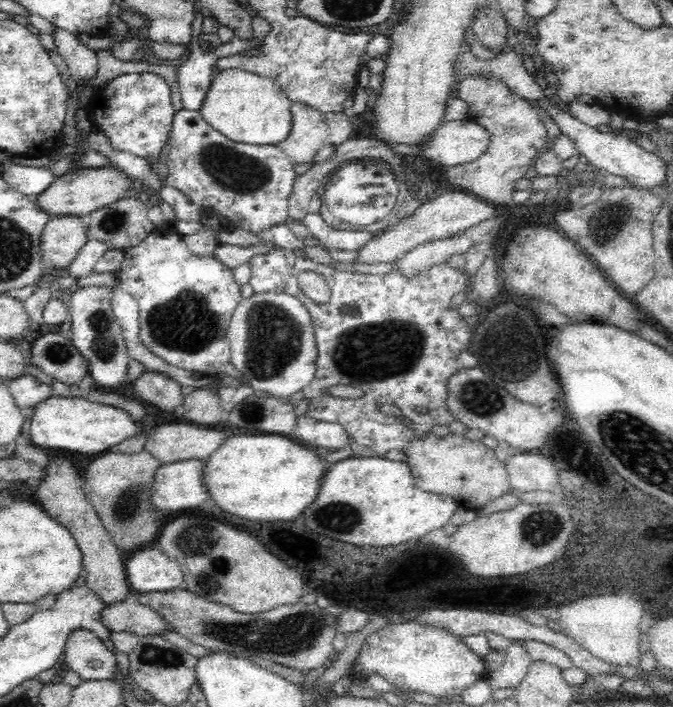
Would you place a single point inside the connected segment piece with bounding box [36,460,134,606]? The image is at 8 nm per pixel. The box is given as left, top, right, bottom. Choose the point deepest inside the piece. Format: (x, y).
(61, 495)

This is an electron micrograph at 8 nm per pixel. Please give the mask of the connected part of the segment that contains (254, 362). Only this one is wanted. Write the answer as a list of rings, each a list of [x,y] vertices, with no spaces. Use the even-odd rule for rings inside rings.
[[[283,292],[241,297],[226,331],[226,339],[229,340],[231,366],[252,390],[287,400],[314,379],[318,351],[311,316],[304,304]]]

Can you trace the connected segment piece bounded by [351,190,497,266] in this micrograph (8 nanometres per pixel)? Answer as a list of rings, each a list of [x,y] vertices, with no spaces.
[[[449,190],[430,198],[428,201],[425,198],[412,214],[399,219],[396,218],[385,229],[372,234],[370,240],[367,240],[356,251],[356,256],[354,256],[351,264],[364,264],[364,266],[372,266],[372,264],[380,264],[380,262],[394,264],[405,253],[420,246],[420,244],[463,233],[466,228],[496,215],[492,204],[456,190]]]

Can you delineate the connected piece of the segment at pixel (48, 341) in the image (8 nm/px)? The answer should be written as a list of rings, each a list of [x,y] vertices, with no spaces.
[[[48,332],[38,336],[29,351],[32,366],[56,381],[72,386],[88,374],[85,358],[62,334]]]

